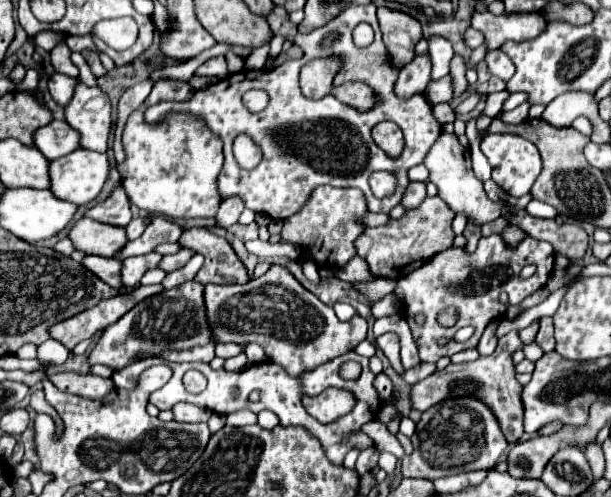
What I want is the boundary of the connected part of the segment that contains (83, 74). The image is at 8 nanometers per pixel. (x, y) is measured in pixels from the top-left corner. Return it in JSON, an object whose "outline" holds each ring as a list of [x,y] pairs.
{"outline":[[[73,52],[71,58],[73,58],[75,66],[79,68],[79,80],[81,80],[83,84],[87,84],[87,86],[97,86],[97,78],[95,78],[93,72],[89,70],[89,64],[87,64],[85,58],[81,56],[81,52]]]}

